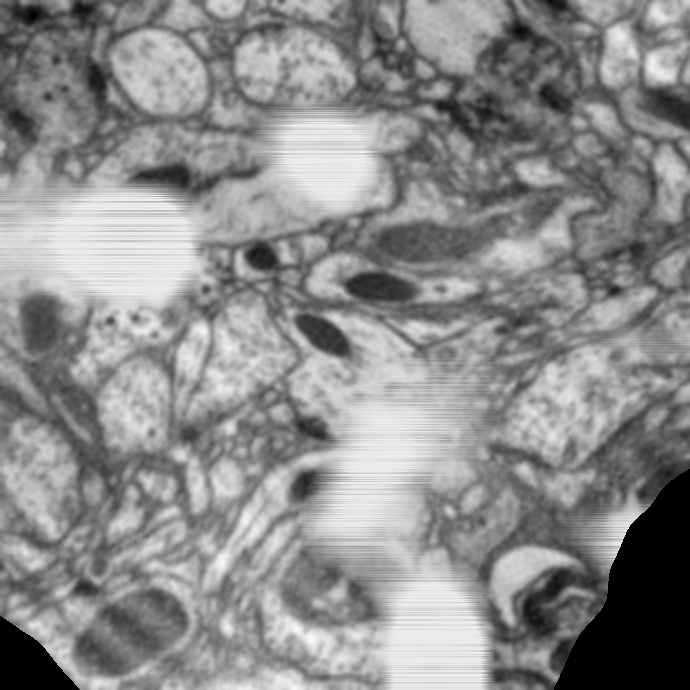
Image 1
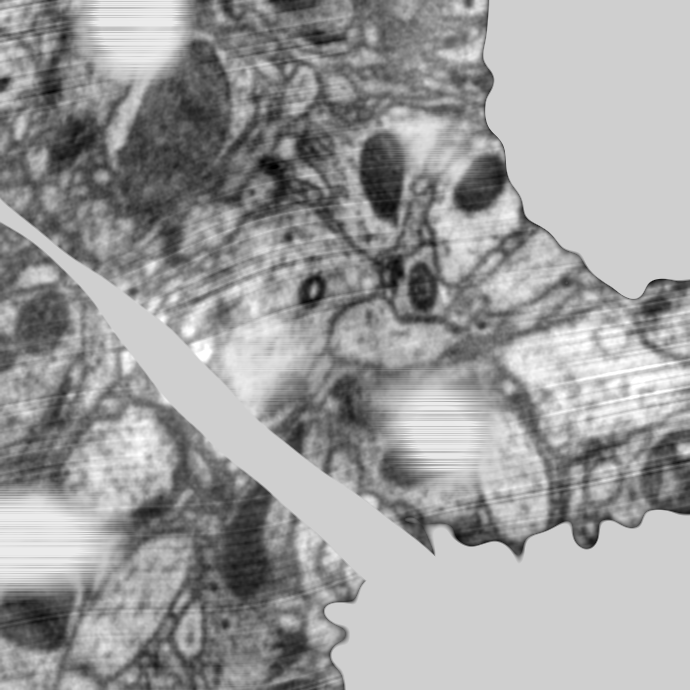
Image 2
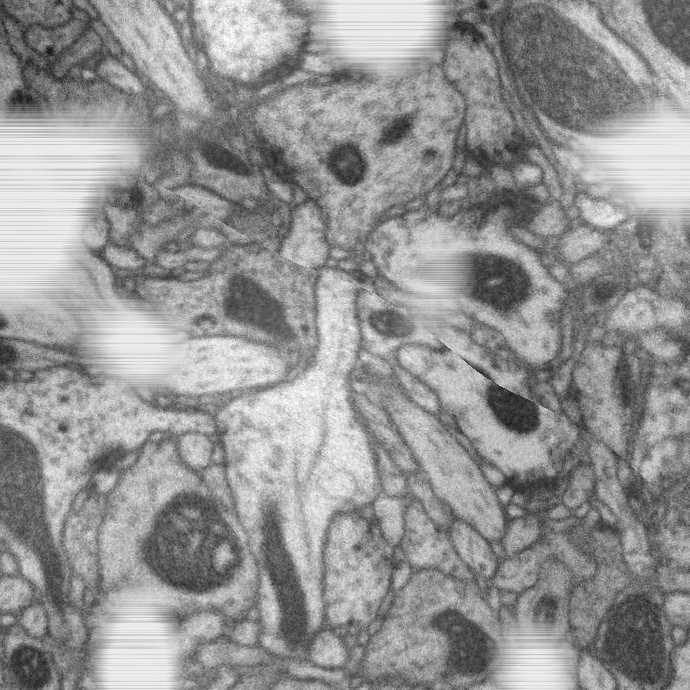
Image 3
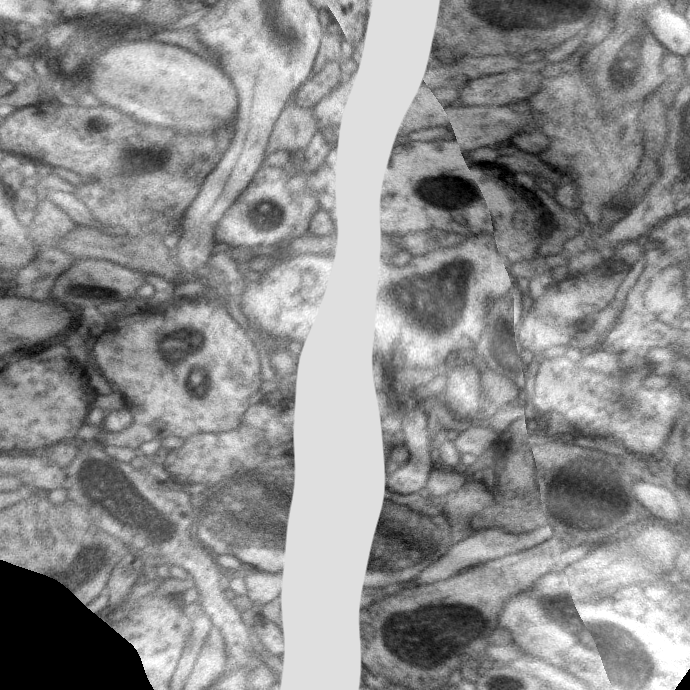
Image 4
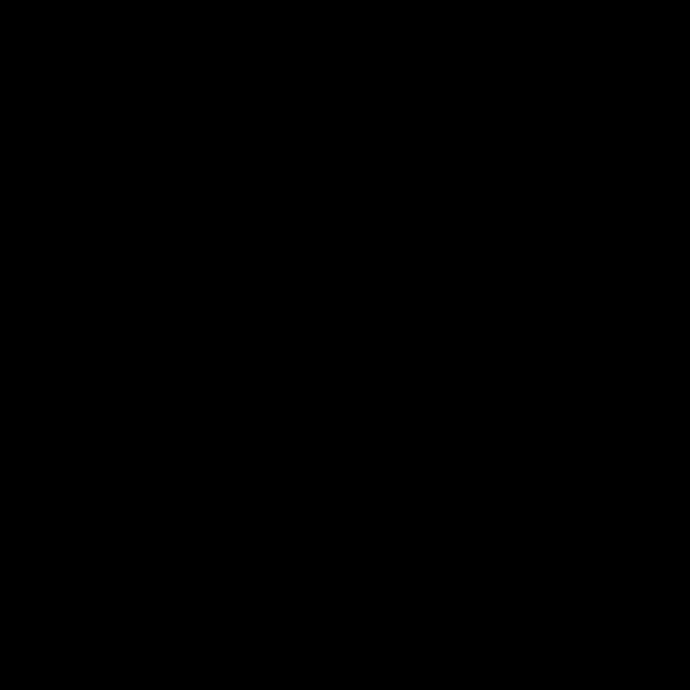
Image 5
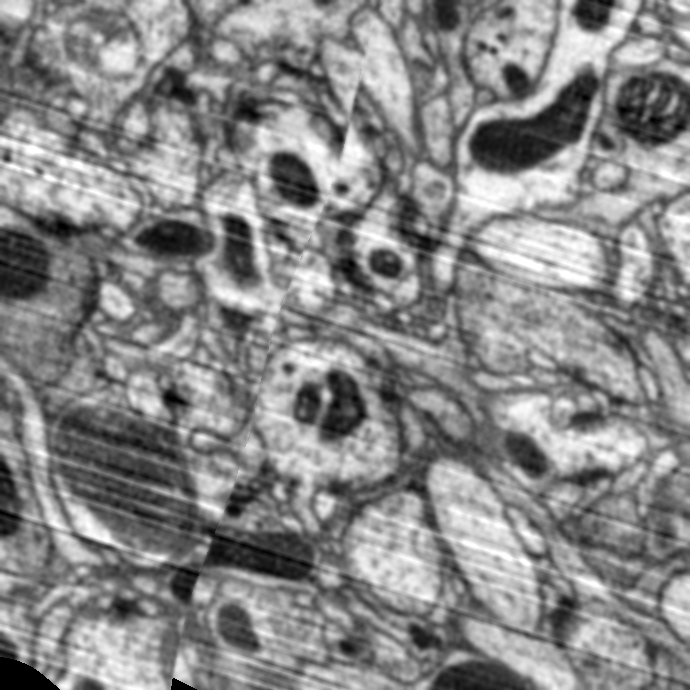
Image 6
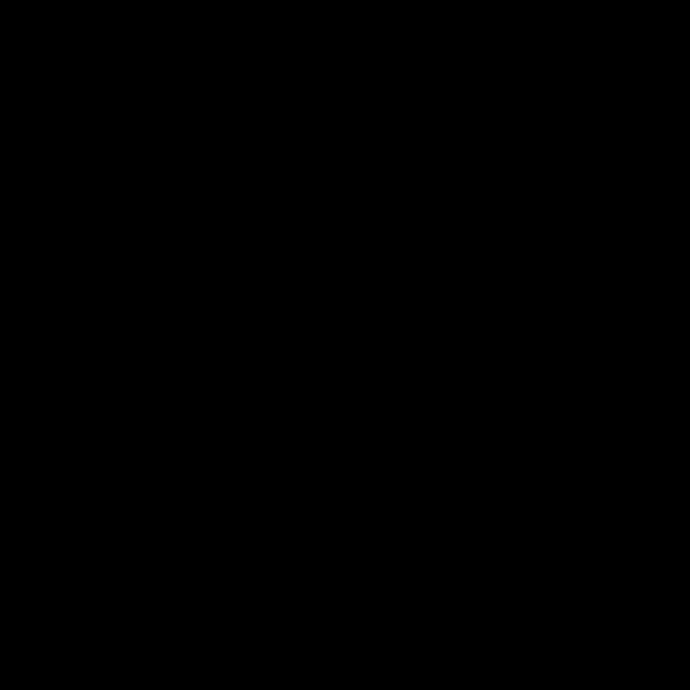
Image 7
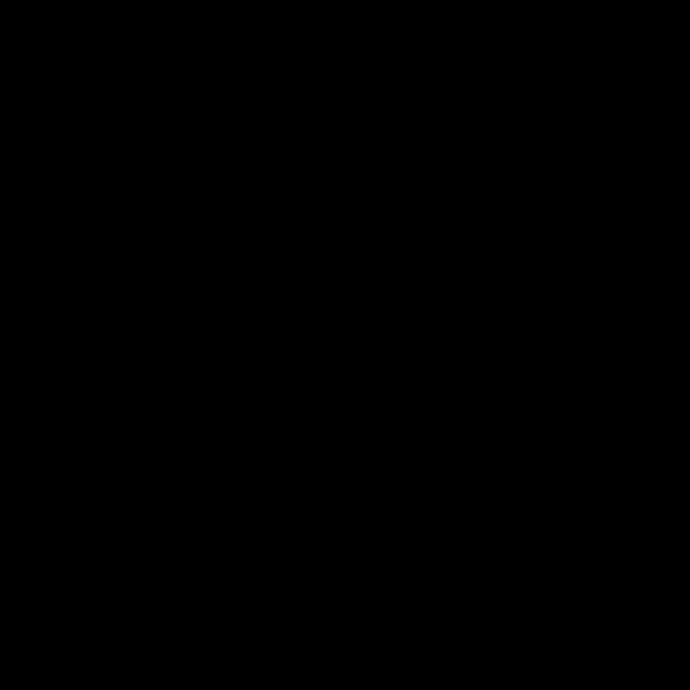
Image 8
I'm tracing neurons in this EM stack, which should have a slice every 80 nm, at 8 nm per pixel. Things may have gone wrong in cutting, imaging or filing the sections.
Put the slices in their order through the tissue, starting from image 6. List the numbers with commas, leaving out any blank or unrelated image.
6, 4, 3, 2, 1

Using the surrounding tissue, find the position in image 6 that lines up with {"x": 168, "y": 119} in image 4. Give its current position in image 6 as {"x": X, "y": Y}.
{"x": 530, "y": 274}

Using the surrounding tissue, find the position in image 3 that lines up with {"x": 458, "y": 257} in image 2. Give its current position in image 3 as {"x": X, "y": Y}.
{"x": 425, "y": 366}

